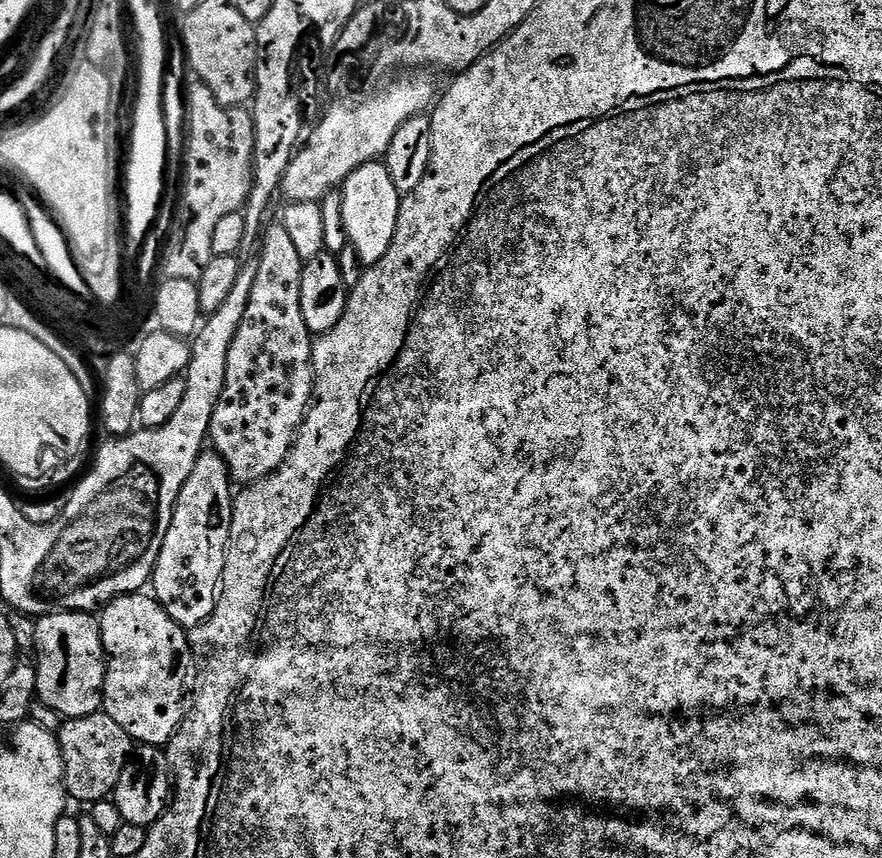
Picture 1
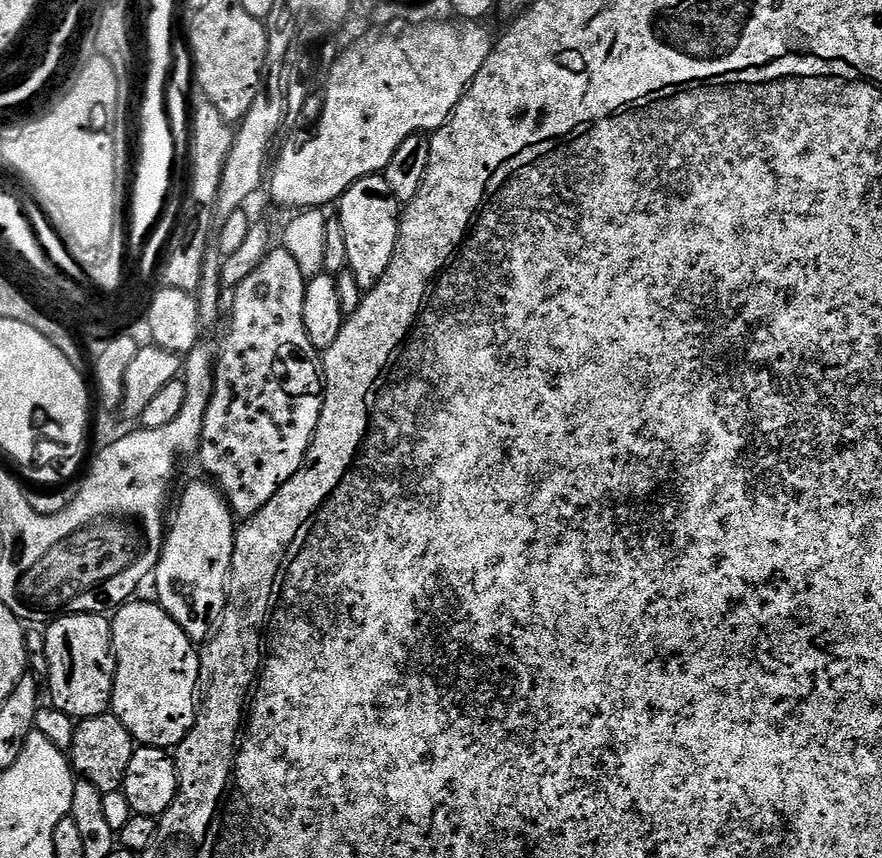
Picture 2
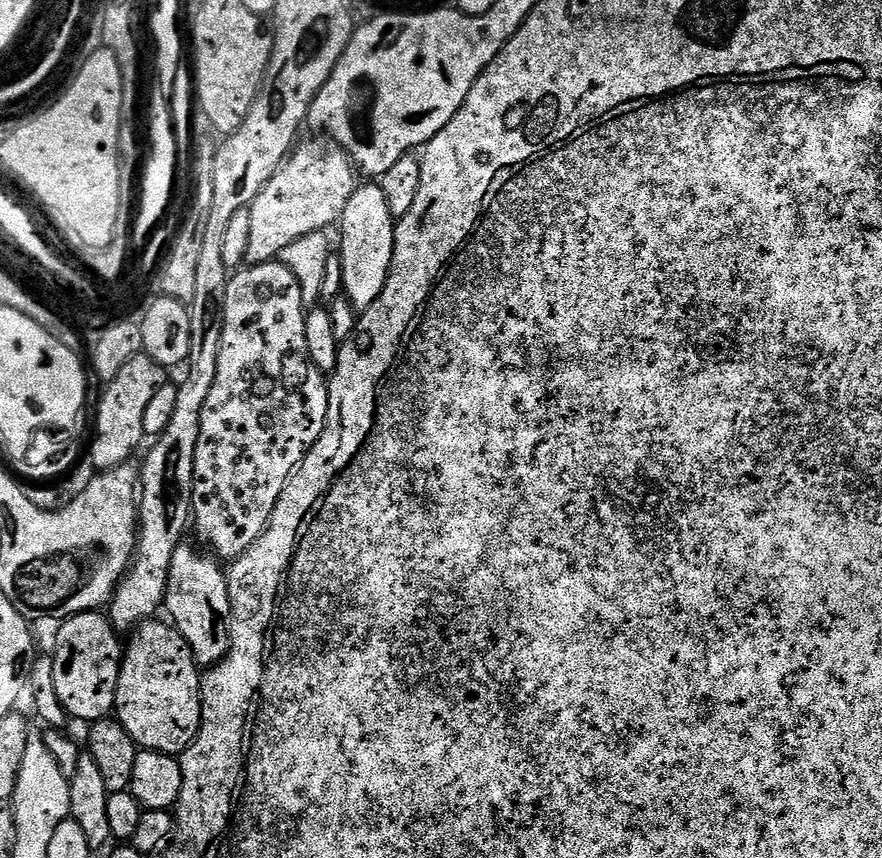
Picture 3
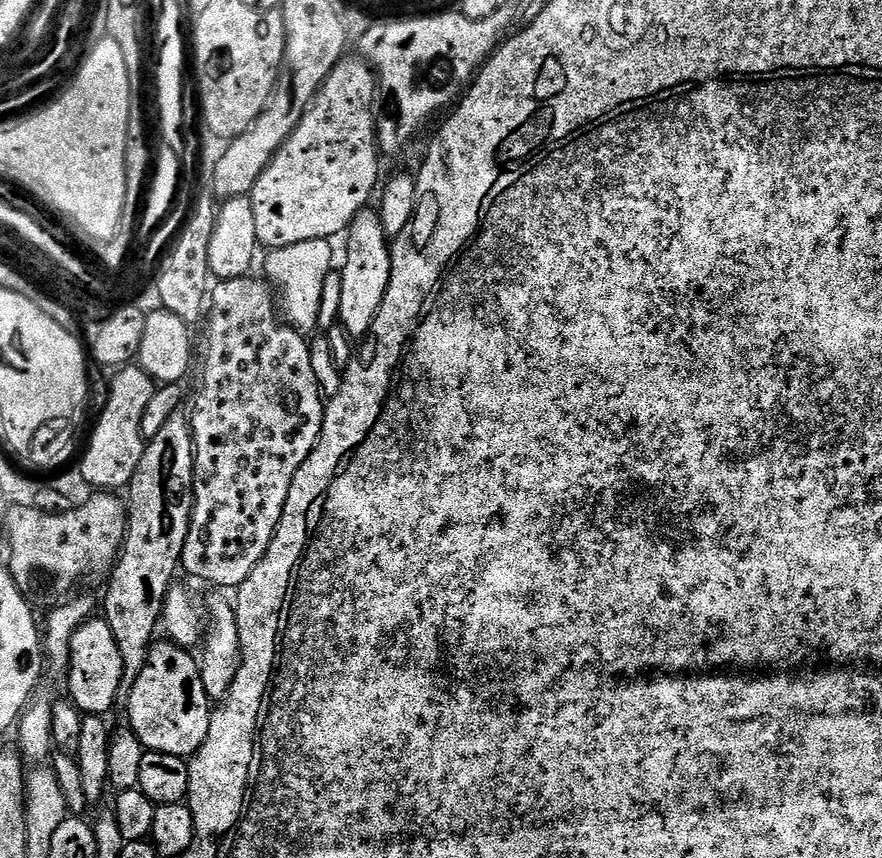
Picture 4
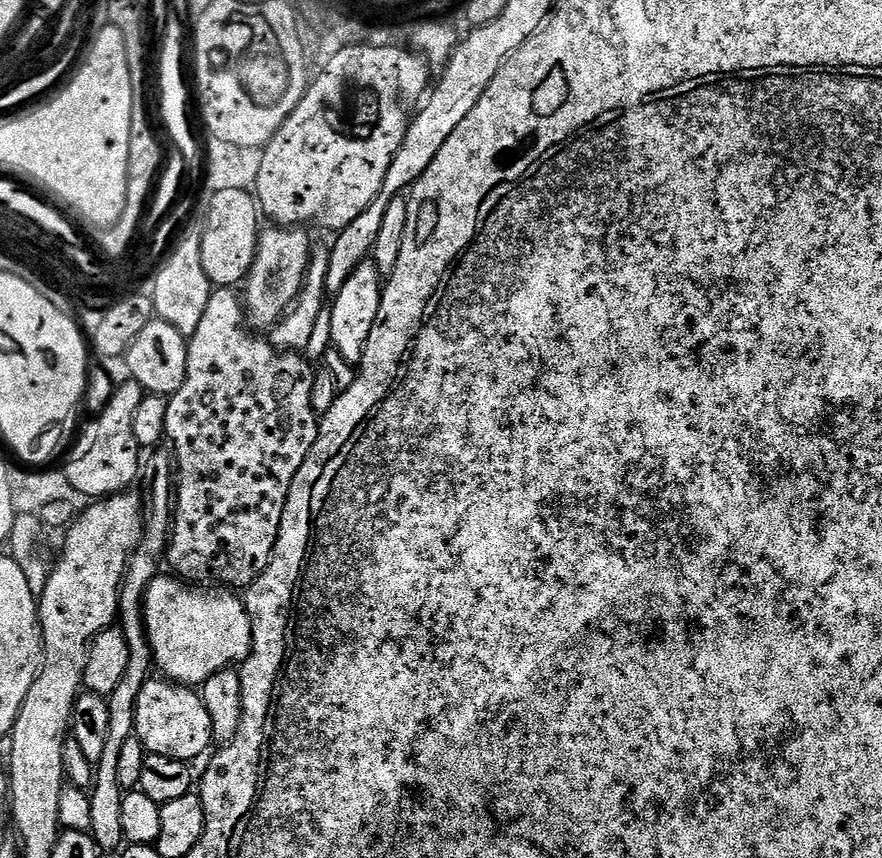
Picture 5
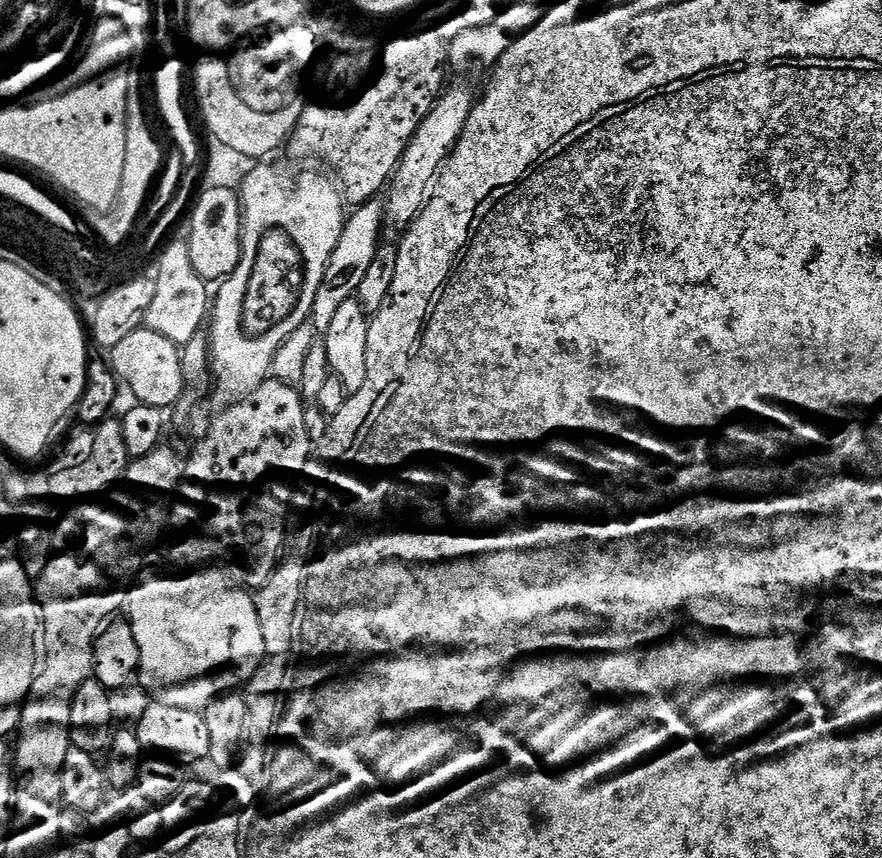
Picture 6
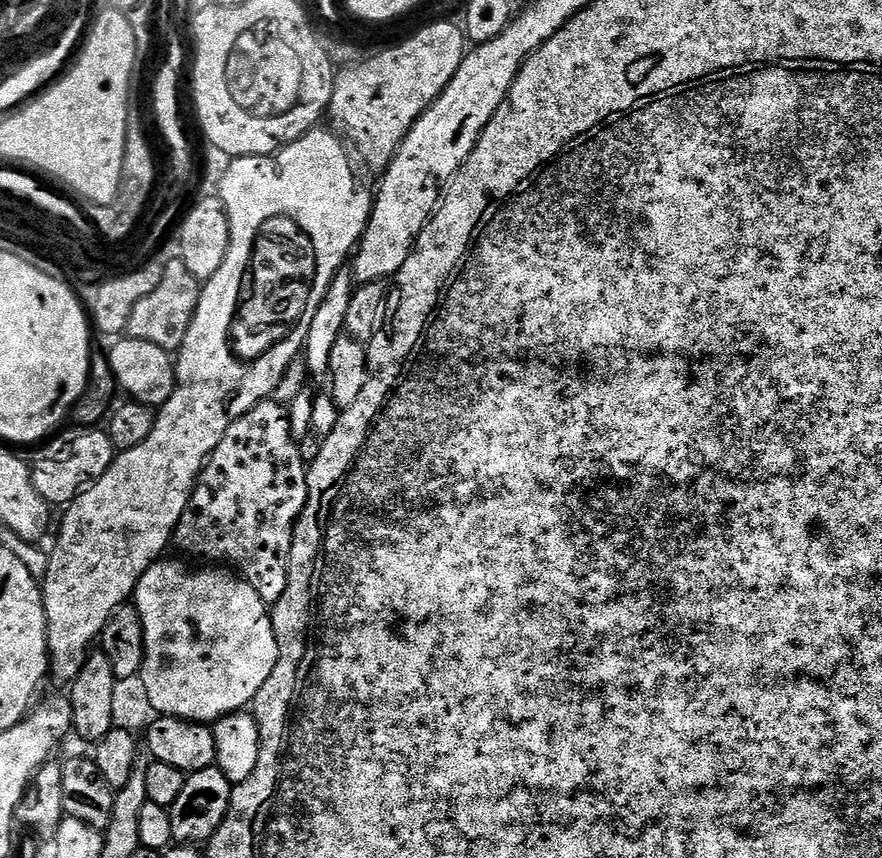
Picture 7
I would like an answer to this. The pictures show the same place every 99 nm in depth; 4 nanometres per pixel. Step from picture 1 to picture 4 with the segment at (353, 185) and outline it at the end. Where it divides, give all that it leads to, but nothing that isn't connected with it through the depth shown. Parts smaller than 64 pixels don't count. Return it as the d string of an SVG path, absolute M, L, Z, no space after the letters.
M365 210L357 214L348 228L346 239L348 239L348 261L345 262L344 268L339 269L342 296L338 324L352 338L367 337L382 306L382 298L386 294L392 269L390 238L382 230L379 211Z

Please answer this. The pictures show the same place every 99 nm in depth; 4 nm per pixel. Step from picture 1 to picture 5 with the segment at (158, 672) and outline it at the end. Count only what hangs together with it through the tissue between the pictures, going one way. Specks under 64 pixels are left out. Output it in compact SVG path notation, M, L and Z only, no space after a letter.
M149 678L142 686L136 703L135 736L144 743L153 756L165 756L192 762L213 743L210 714L204 705L203 695L188 686L181 686L167 678Z

